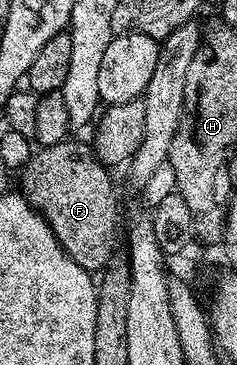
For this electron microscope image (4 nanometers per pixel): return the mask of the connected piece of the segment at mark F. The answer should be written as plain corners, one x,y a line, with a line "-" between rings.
75,138
58,142
58,146
40,148
33,151
30,162
19,169
19,191
26,197
28,203
44,217
50,230
58,238
62,250
78,266
96,274
108,267
113,259
112,251
116,248
116,188
112,185
109,169
93,152
91,143

